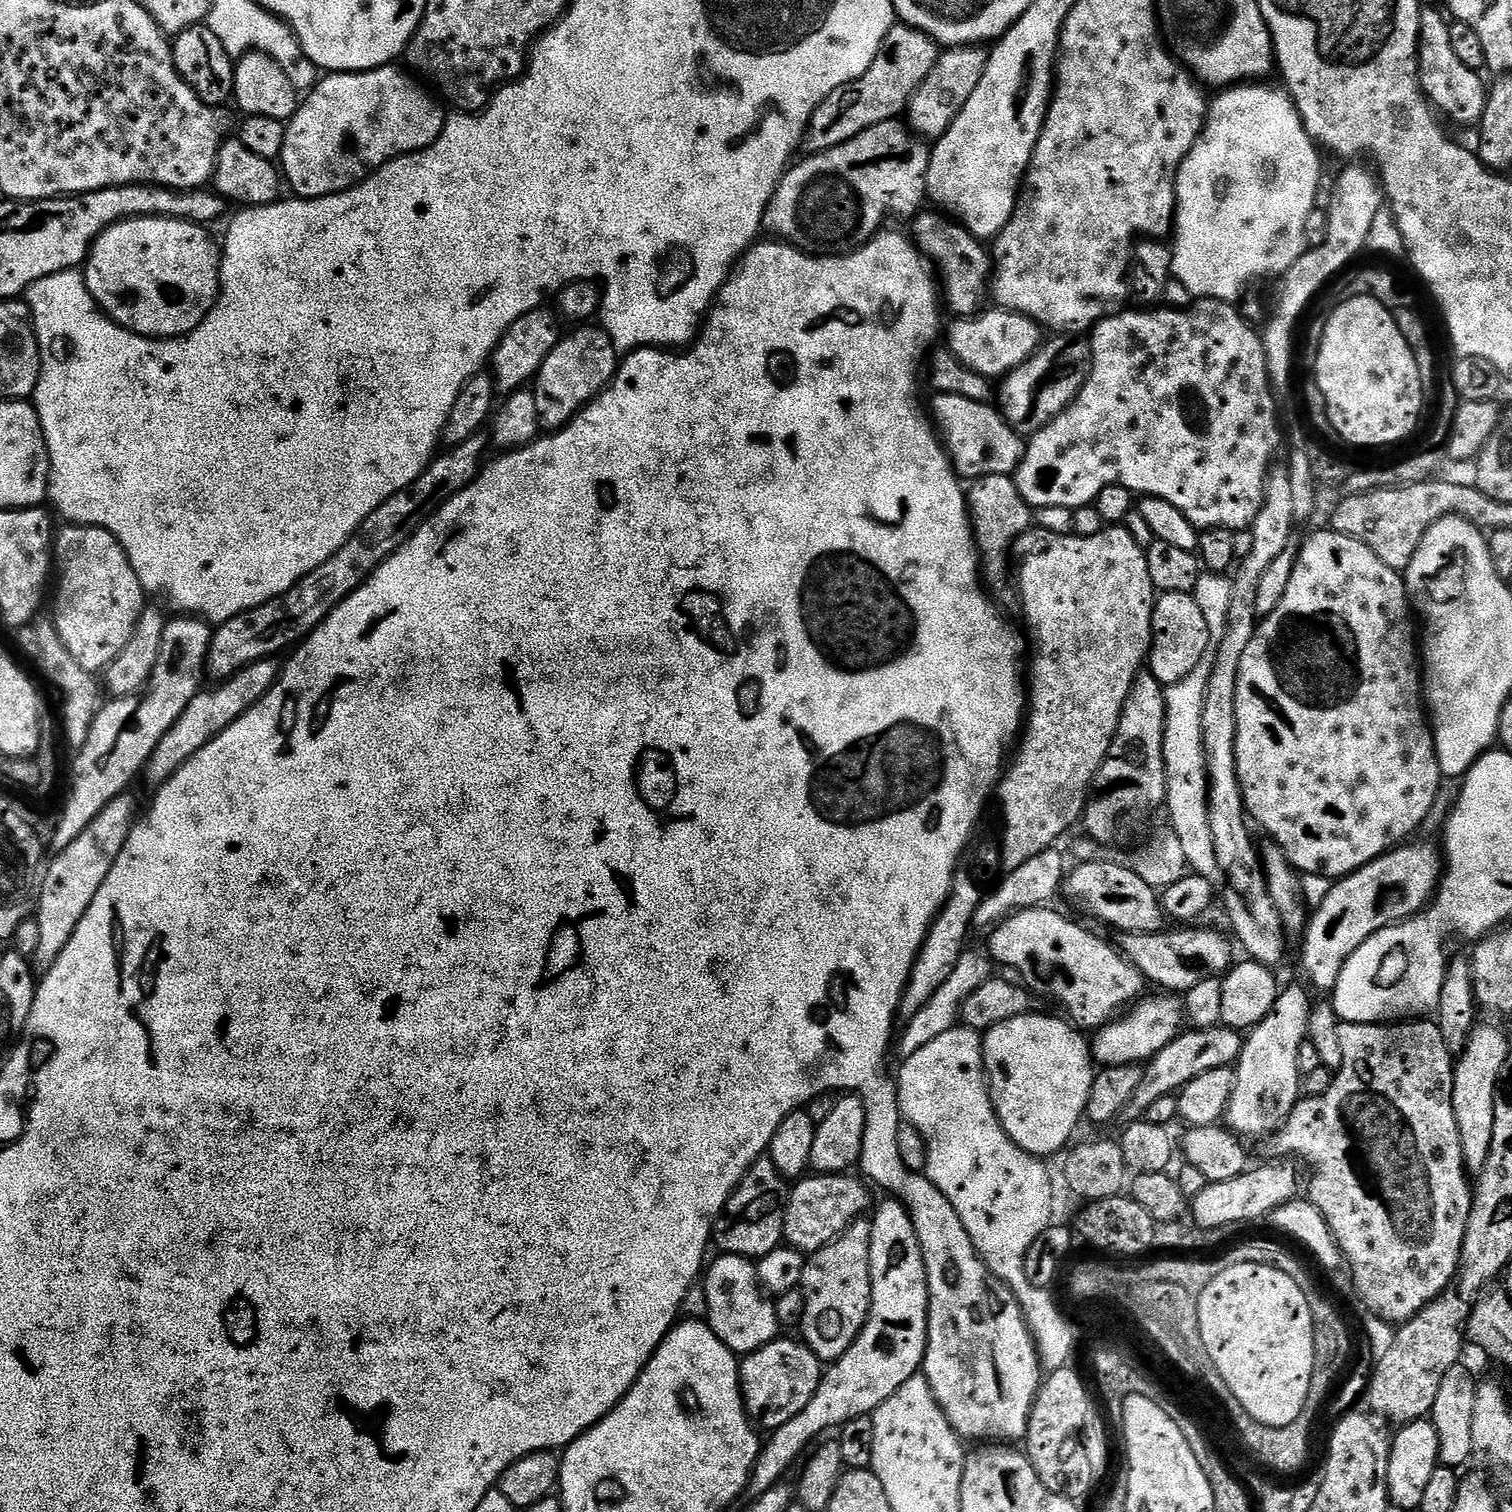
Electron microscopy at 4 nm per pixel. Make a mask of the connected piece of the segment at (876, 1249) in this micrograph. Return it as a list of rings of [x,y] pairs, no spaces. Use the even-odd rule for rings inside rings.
[[[895,1198],[885,1201],[880,1209],[875,1209],[876,1216],[871,1217],[872,1305],[868,1321],[850,1350],[846,1350],[840,1360],[831,1361],[829,1368],[832,1369],[829,1372],[827,1369],[821,1375],[818,1390],[814,1398],[810,1398],[806,1410],[790,1418],[786,1426],[778,1426],[769,1435],[772,1437],[761,1447],[752,1478],[748,1481],[746,1492],[749,1497],[766,1494],[766,1490],[781,1483],[787,1477],[784,1475],[791,1470],[792,1463],[796,1459],[799,1461],[821,1439],[819,1436],[823,1432],[828,1432],[831,1428],[839,1429],[854,1418],[875,1412],[878,1406],[882,1406],[882,1402],[886,1402],[886,1398],[890,1398],[890,1394],[894,1394],[894,1390],[898,1390],[898,1386],[902,1386],[902,1382],[921,1371],[928,1349],[926,1266],[918,1234],[914,1234],[908,1211]]]

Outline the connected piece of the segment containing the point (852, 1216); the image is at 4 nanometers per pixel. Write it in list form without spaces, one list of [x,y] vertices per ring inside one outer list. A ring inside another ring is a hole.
[[[808,1174],[795,1181],[784,1211],[783,1243],[811,1254],[836,1240],[854,1221],[861,1219],[867,1213],[864,1211],[873,1207],[872,1196],[868,1193],[869,1185],[854,1177],[852,1174]]]

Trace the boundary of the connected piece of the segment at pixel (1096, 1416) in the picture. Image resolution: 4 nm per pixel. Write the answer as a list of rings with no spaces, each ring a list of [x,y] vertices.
[[[1072,1366],[1053,1368],[1043,1377],[1028,1419],[1026,1455],[1046,1490],[1077,1502],[1083,1501],[1083,1496],[1088,1496],[1095,1490],[1096,1483],[1103,1478],[1104,1471],[1108,1468],[1108,1432],[1104,1429],[1105,1417],[1102,1412],[1101,1416],[1099,1410],[1092,1405],[1092,1396],[1088,1393],[1083,1378]]]

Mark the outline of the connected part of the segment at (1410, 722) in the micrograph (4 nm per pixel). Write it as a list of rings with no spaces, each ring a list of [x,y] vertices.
[[[1325,530],[1325,532],[1314,533],[1304,545],[1302,543],[1299,545],[1296,553],[1296,565],[1290,574],[1290,586],[1286,586],[1286,594],[1282,594],[1282,602],[1278,602],[1278,606],[1274,606],[1271,614],[1263,617],[1257,623],[1255,634],[1250,638],[1246,650],[1242,650],[1242,660],[1238,666],[1236,686],[1236,766],[1238,768],[1240,793],[1244,799],[1244,811],[1251,819],[1253,816],[1272,835],[1269,837],[1284,851],[1286,858],[1292,863],[1292,867],[1301,874],[1309,872],[1312,876],[1343,878],[1352,872],[1356,872],[1362,866],[1369,864],[1371,860],[1377,860],[1385,852],[1405,843],[1411,837],[1408,835],[1431,814],[1432,807],[1436,804],[1436,795],[1440,792],[1442,777],[1438,766],[1438,758],[1436,757],[1436,747],[1434,746],[1430,720],[1426,715],[1426,705],[1422,699],[1422,664],[1418,659],[1418,632],[1417,629],[1416,632],[1412,629],[1412,616],[1414,620],[1414,612],[1410,607],[1408,598],[1408,585],[1405,584],[1403,575],[1397,569],[1386,566],[1386,562],[1382,562],[1382,558],[1378,558],[1378,554],[1374,554],[1374,550],[1370,550],[1370,546],[1366,546],[1349,536],[1344,536],[1340,532]]]

